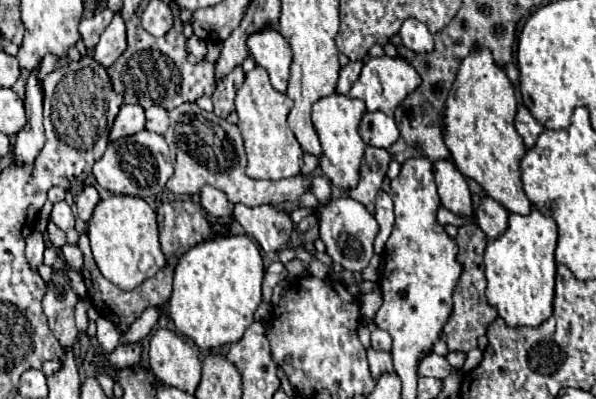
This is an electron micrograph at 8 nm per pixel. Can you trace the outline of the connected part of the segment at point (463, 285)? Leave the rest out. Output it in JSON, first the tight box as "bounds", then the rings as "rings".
{"bounds":[445,223,497,353],"rings":[[[473,223],[473,225],[463,225],[459,227],[459,233],[455,237],[457,241],[457,261],[461,263],[463,271],[461,277],[457,281],[455,293],[453,293],[453,313],[449,317],[449,321],[445,323],[445,337],[447,337],[447,347],[449,351],[461,351],[461,353],[469,353],[471,349],[477,347],[477,339],[481,335],[485,335],[487,327],[495,321],[497,317],[497,309],[491,307],[485,299],[485,287],[487,287],[487,279],[483,273],[483,251],[487,245],[487,237],[485,233]]]}

